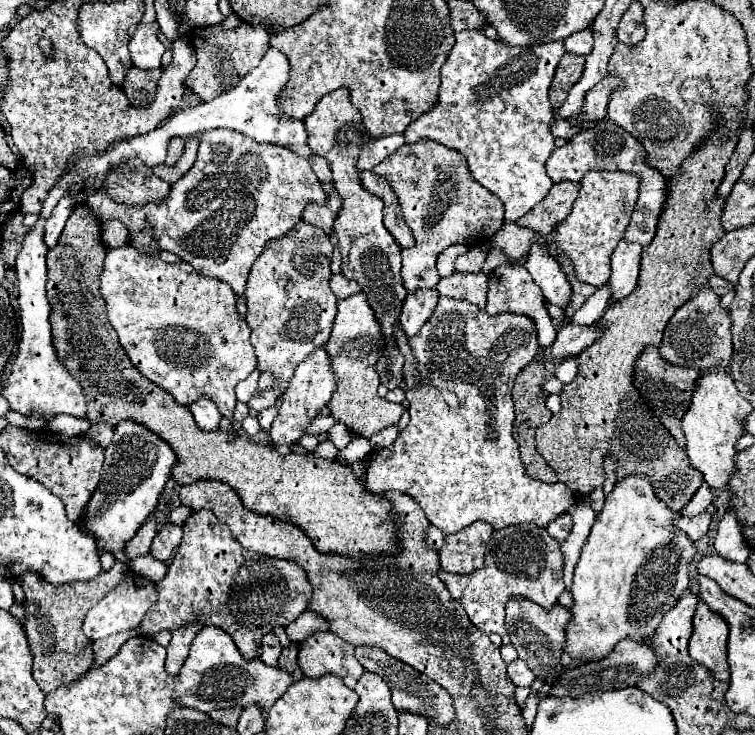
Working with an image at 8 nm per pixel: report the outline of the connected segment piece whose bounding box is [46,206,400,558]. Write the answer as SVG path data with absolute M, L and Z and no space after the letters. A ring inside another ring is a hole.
M88 206L74 208L58 244L48 250L46 256L46 292L52 306L50 324L54 350L70 376L84 386L90 422L102 420L116 426L130 418L144 424L160 434L176 452L180 464L176 464L172 476L178 484L192 484L198 480L226 482L238 492L244 508L262 516L272 516L274 520L292 522L322 554L352 558L394 556L400 544L390 500L368 494L346 464L304 454L280 456L276 450L254 444L242 434L226 434L222 430L204 432L196 426L186 406L174 402L170 394L134 370L106 318L106 304L98 290L104 256L106 246L100 238L100 222Z

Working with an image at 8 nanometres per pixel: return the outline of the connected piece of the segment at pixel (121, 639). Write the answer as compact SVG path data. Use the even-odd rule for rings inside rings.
M138 626L138 630L128 630L128 632L114 634L114 636L110 636L110 638L104 638L104 640L94 642L94 658L96 658L96 660L94 660L94 666L104 664L106 660L110 660L110 658L118 652L118 648L120 648L122 644L126 644L130 638L138 636L138 632L140 632L140 626Z

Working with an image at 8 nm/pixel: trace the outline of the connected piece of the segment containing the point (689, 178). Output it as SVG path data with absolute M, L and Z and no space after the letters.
M714 130L714 134L684 160L680 172L668 178L666 204L658 220L656 236L642 248L638 286L632 294L608 306L600 320L604 328L602 336L578 354L578 374L560 394L560 414L554 414L548 424L540 426L536 432L536 450L574 496L588 496L596 486L604 484L602 460L608 452L618 458L618 480L628 474L648 476L658 496L666 500L672 510L682 510L704 482L702 474L690 466L686 452L656 420L654 412L634 396L632 372L634 360L644 346L660 344L664 326L674 312L714 274L710 248L724 236L720 226L724 198L718 194L718 186L724 178L724 166L736 148L738 134L724 138L724 132Z

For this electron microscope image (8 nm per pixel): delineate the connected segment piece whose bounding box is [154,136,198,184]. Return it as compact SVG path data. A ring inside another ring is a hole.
M192 136L192 138L186 140L186 150L184 150L182 158L180 158L174 166L166 166L166 164L156 166L156 168L154 168L154 174L156 174L158 178L166 180L168 184L178 182L178 180L190 170L190 166L194 164L194 160L196 160L196 150L198 150L198 138Z

